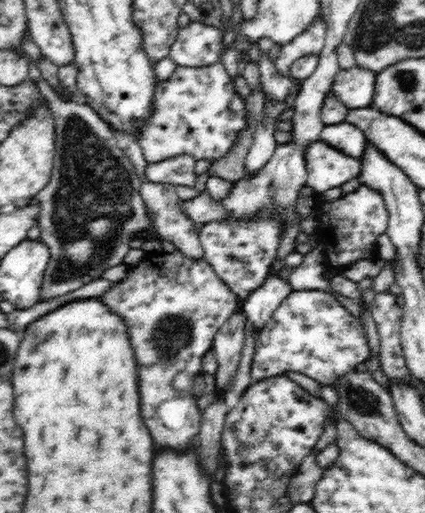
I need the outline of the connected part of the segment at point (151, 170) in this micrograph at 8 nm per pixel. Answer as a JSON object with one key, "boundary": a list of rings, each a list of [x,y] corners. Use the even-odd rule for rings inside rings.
{"boundary":[[[188,154],[165,158],[159,162],[149,163],[145,168],[145,180],[153,183],[168,183],[186,187],[195,186],[195,160]]]}

